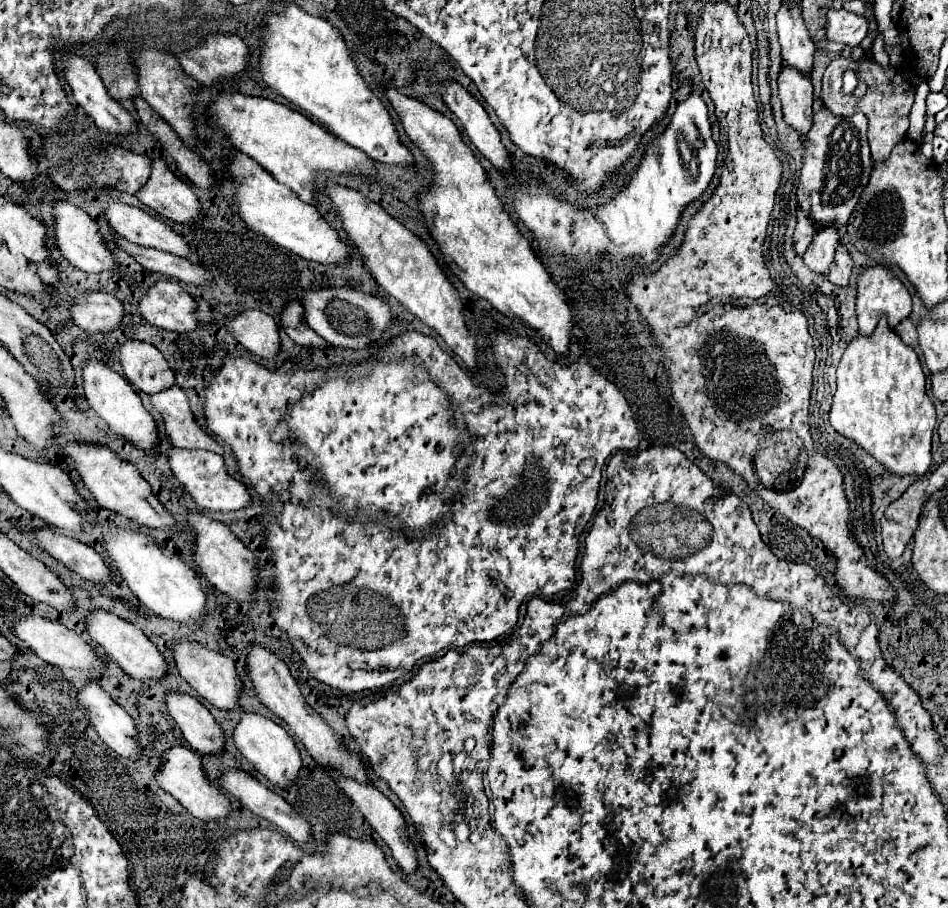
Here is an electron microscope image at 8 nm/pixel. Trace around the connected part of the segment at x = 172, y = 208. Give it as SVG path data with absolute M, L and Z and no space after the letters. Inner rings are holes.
M152 158L152 174L134 196L172 222L192 222L200 212L194 190L184 180L176 178L160 158Z

